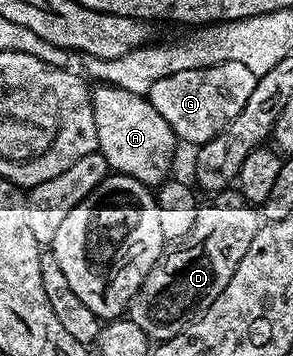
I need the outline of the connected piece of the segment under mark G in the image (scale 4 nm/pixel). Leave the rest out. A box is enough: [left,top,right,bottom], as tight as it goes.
[149,62,256,146]

